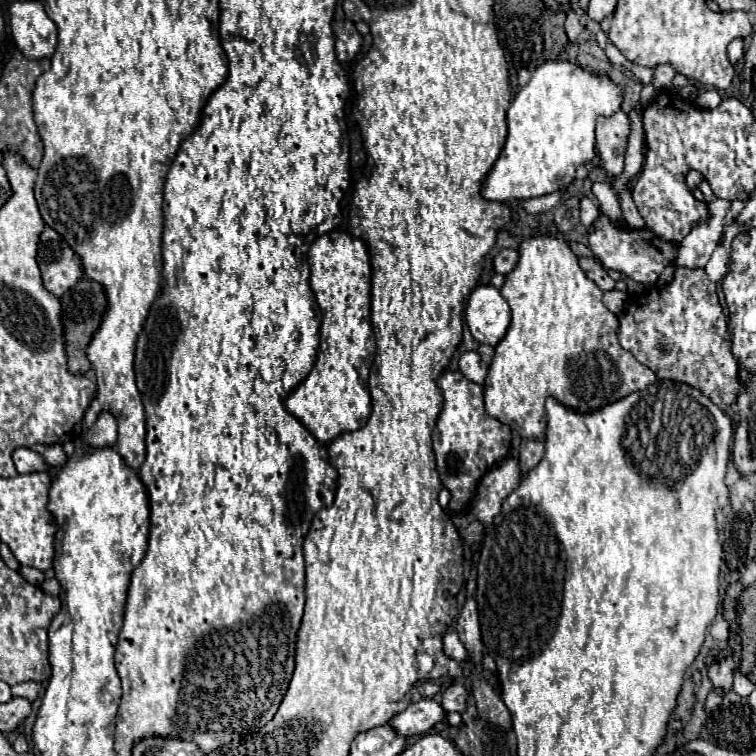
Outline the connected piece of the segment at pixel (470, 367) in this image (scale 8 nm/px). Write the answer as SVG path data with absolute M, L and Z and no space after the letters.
M465 352L459 360L459 370L463 372L463 376L467 376L471 382L483 384L485 376L487 376L487 366L481 362L477 352Z

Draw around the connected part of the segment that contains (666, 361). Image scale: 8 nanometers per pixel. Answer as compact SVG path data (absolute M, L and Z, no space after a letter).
M677 268L673 280L657 292L649 292L647 296L631 298L625 306L625 312L619 316L619 342L625 350L629 350L641 364L651 368L661 380L675 380L699 388L713 404L719 408L733 406L737 394L741 390L739 382L739 364L731 352L731 336L727 330L727 320L723 308L717 298L715 282L711 282L701 268Z

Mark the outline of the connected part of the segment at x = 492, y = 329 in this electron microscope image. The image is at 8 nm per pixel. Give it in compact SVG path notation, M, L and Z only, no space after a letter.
M477 286L465 308L465 322L477 342L497 346L509 328L511 310L497 288Z

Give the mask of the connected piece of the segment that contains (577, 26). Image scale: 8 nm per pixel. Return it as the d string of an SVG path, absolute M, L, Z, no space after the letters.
M571 8L571 10L567 12L567 20L565 20L565 32L567 32L569 40L571 40L571 42L577 40L579 34L581 34L581 30L583 30L583 26L581 26L581 22L579 22L579 16L577 16L575 10Z

